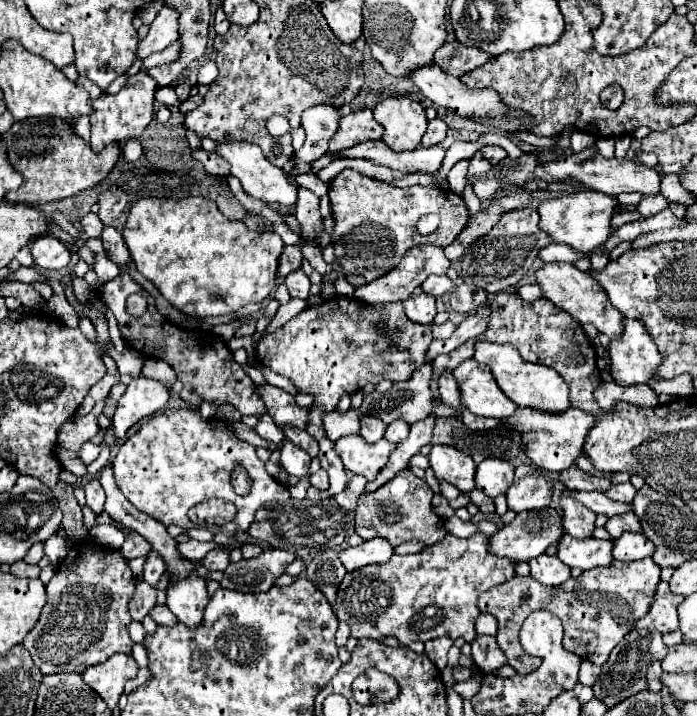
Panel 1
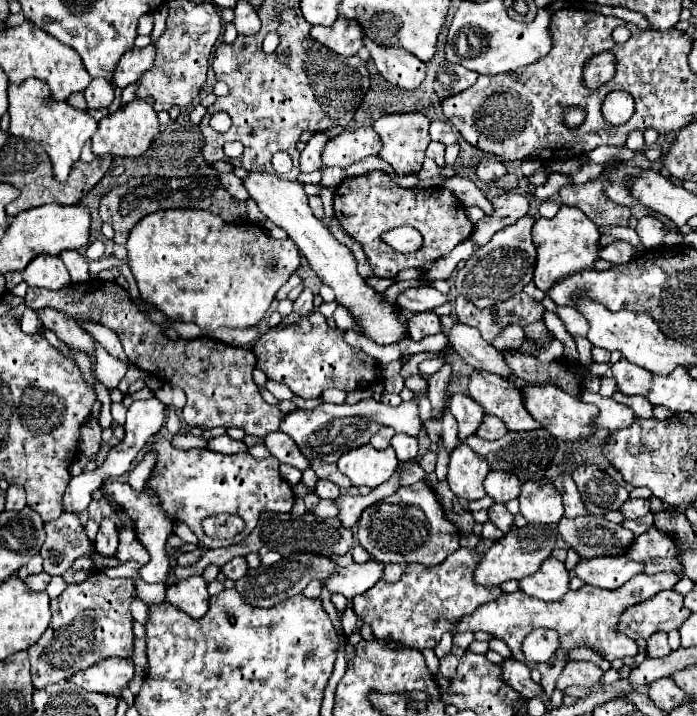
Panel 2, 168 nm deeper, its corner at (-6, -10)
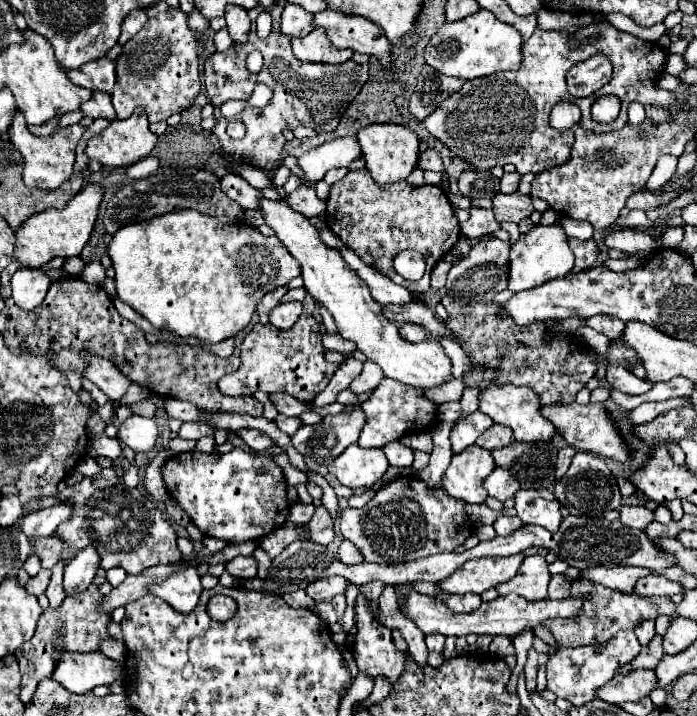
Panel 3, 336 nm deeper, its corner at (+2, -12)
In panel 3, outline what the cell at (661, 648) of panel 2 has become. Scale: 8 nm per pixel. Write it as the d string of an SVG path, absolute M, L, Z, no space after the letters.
M642 620L642 622L634 628L634 634L638 636L640 644L648 644L650 638L654 636L654 620Z

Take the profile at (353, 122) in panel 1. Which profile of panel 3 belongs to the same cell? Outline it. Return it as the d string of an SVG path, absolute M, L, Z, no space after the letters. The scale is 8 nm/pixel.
M346 136L346 138L324 142L322 146L304 152L296 164L304 172L306 180L310 184L316 184L324 178L324 174L330 168L350 166L350 162L354 162L360 156L362 156L362 150L356 136Z

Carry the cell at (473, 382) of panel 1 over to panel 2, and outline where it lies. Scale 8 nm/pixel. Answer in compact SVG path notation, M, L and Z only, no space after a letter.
M474 370L468 394L484 408L484 414L500 418L508 430L528 432L540 428L540 424L526 412L520 390L496 374Z

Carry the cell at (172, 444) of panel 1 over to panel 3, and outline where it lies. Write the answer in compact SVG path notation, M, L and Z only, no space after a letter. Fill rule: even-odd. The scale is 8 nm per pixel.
M234 448L228 454L202 454L194 450L170 458L162 468L162 476L168 494L184 508L204 536L214 536L228 544L260 540L284 526L288 518L288 484L282 466L272 458L252 456L242 448ZM260 468L266 468L266 474L258 474Z

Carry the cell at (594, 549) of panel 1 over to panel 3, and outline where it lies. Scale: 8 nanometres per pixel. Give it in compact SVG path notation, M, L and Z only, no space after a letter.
M622 566L622 568L588 568L582 572L584 578L588 578L594 584L602 584L610 590L632 594L632 588L636 586L636 580L650 574L648 568L636 568L636 566Z

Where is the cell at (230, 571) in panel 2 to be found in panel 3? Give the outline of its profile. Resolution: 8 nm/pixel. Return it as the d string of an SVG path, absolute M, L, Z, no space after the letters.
M238 556L238 558L234 558L234 560L230 560L230 562L226 564L226 570L228 570L232 576L242 578L242 580L246 580L246 578L256 578L256 574L258 574L258 562L256 562L252 556L248 556L248 558Z

